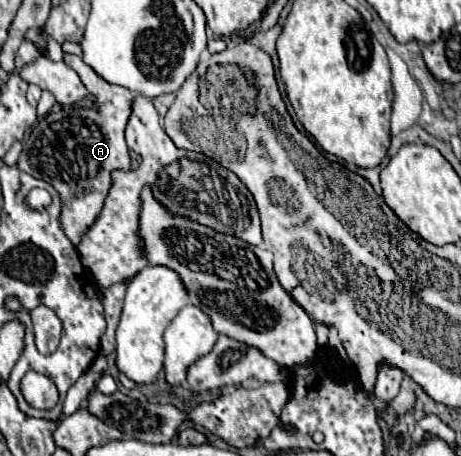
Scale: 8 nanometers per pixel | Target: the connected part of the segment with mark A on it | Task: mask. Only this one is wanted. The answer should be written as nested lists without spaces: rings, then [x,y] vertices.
[[[65,55],[65,63],[77,71],[81,79],[85,79],[85,87],[95,95],[97,107],[63,107],[57,113],[45,115],[31,131],[31,135],[23,141],[23,151],[19,155],[17,167],[35,179],[45,179],[59,191],[63,199],[59,221],[65,235],[73,241],[73,245],[77,245],[81,235],[95,221],[103,207],[111,185],[111,171],[129,169],[131,159],[125,143],[125,127],[127,117],[131,117],[131,101],[135,97],[129,89],[103,81],[103,77],[99,77],[77,55]]]

